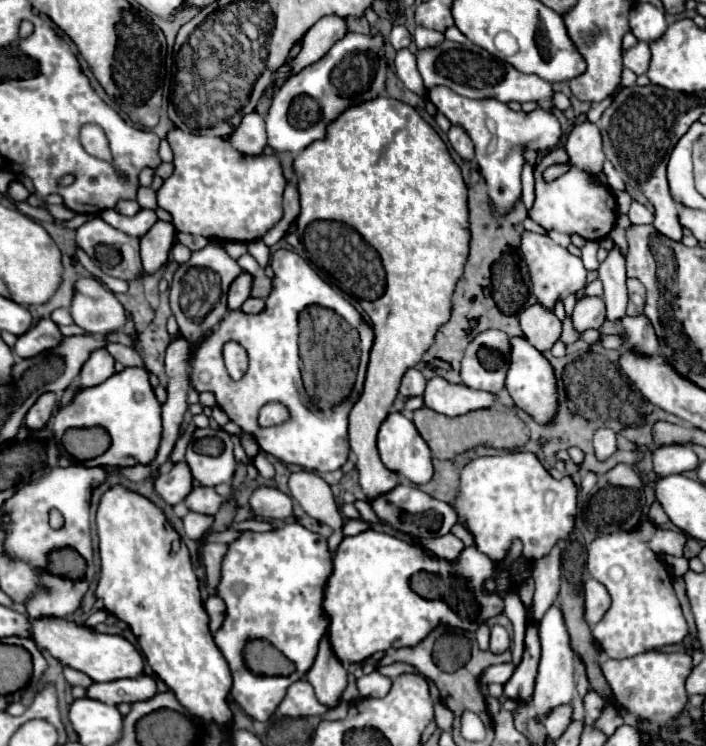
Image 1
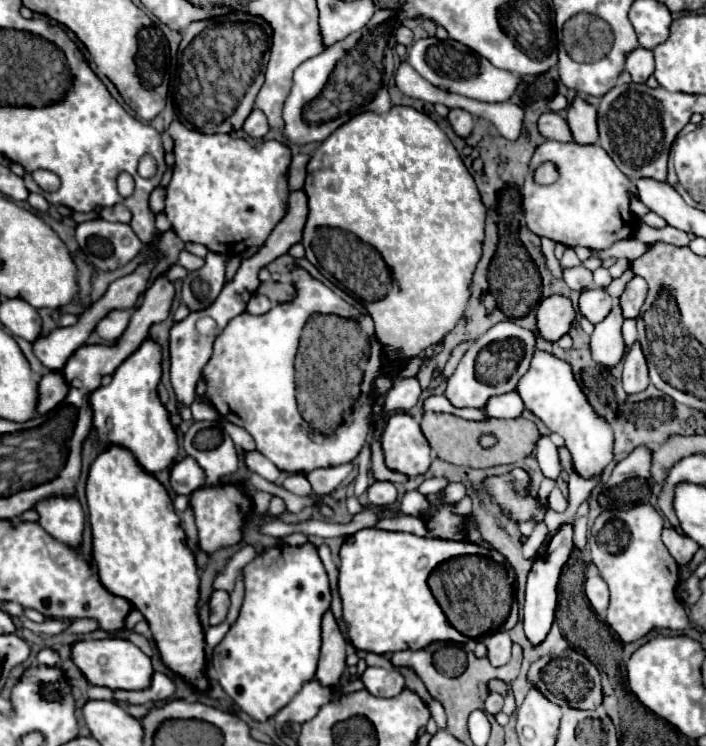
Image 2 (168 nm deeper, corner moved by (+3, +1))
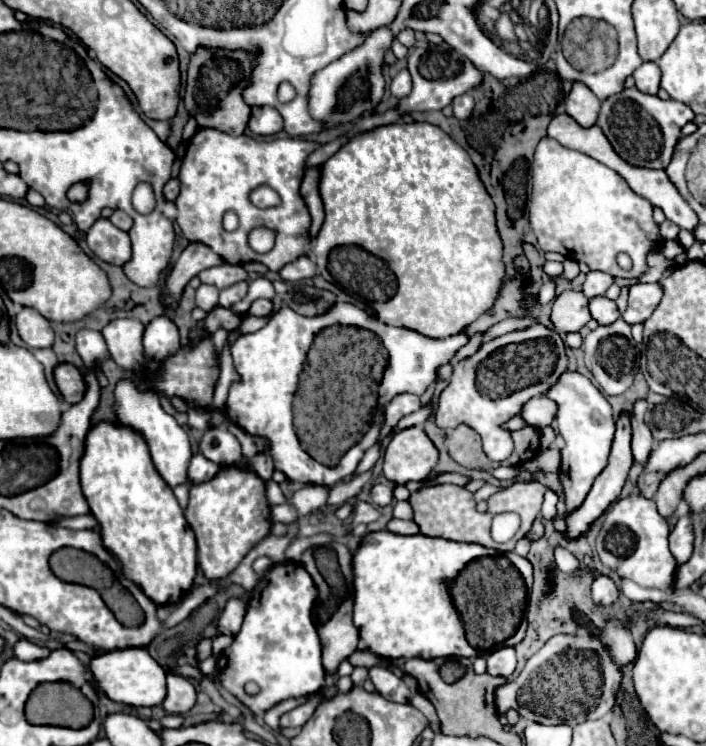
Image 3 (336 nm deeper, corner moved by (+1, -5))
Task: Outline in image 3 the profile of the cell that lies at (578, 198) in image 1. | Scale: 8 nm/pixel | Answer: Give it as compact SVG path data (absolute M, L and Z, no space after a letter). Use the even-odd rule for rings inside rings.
M545 136L537 150L535 150L535 160L533 160L533 184L531 184L531 198L527 202L527 212L531 220L531 228L539 240L539 246L545 252L559 252L565 258L585 262L591 270L601 270L611 276L621 276L621 278L639 278L641 272L645 270L645 256L651 250L659 248L659 228L653 220L653 206L637 196L627 182L609 166L597 162L595 158L563 148L557 140ZM625 252L629 254L633 266L631 270L623 270L617 264L617 254Z

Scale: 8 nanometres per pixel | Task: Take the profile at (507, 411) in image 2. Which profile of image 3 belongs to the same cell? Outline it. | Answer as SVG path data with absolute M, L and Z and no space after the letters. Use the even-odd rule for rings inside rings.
M535 396L529 402L525 402L525 406L521 408L519 414L525 420L525 424L541 430L553 422L555 410L557 410L557 406L553 400L545 398L545 396Z

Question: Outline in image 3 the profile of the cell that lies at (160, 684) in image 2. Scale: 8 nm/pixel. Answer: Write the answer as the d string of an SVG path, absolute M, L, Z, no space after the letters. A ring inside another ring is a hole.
M167 674L167 696L161 706L169 714L185 714L195 704L195 698L197 694L191 680L177 674Z

